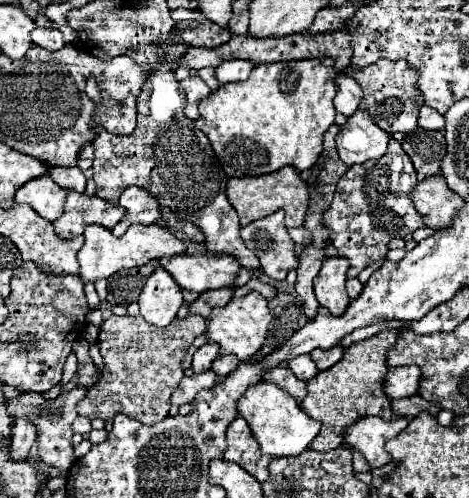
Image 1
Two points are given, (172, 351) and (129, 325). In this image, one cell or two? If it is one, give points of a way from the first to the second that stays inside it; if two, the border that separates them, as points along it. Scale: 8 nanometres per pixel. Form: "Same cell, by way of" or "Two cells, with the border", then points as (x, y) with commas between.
Same cell, by way of (161, 353)

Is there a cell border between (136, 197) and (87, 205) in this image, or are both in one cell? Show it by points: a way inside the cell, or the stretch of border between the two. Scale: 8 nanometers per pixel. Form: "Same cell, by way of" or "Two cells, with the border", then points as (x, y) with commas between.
Two cells, with the border (111, 229), (113, 229), (115, 227), (115, 224), (117, 224), (117, 222), (119, 222), (119, 220), (123, 218), (126, 212), (125, 208), (118, 205)

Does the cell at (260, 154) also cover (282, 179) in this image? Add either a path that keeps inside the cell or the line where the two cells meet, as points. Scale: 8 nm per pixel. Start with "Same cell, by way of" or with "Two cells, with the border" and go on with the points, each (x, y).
Two cells, with the border (228, 177), (262, 176), (263, 174), (276, 172), (285, 166), (293, 166), (299, 173)

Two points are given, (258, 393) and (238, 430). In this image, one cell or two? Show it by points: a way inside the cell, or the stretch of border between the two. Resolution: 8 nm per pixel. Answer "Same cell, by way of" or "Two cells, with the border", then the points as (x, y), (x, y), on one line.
Two cells, with the border (239, 415), (247, 421), (255, 440), (259, 443), (261, 452), (272, 457)

